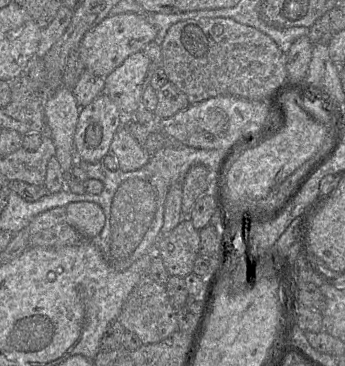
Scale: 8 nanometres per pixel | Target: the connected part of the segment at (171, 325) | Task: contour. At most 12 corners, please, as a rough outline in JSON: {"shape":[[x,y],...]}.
{"shape":[[143,274],[117,317],[142,344],[179,330],[165,286]]}

